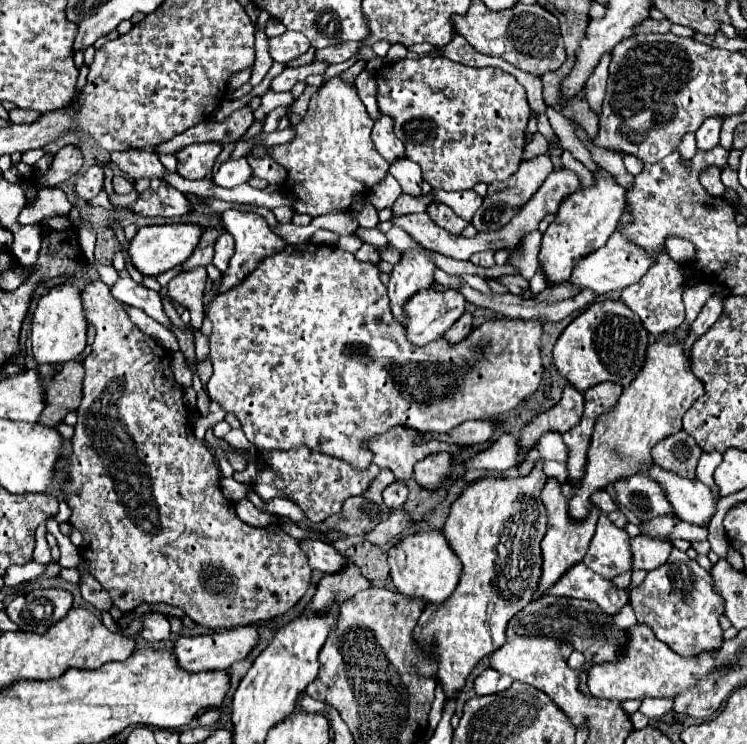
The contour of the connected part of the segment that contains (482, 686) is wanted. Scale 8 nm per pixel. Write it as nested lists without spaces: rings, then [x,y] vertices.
[[[486,669],[480,677],[476,677],[474,689],[476,689],[476,695],[492,695],[492,693],[500,693],[508,689],[510,683],[512,683],[510,677],[504,677],[496,673],[494,669]]]

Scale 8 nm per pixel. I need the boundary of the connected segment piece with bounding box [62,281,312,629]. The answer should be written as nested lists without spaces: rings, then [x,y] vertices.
[[[92,281],[84,287],[84,307],[88,323],[96,327],[96,339],[92,343],[92,353],[82,361],[84,365],[84,379],[82,379],[82,403],[76,409],[78,423],[74,427],[72,435],[72,453],[70,453],[70,465],[68,473],[62,483],[62,493],[66,493],[66,503],[72,509],[72,515],[68,523],[76,527],[84,541],[80,545],[80,557],[88,563],[90,575],[108,591],[114,607],[120,607],[120,611],[128,613],[136,609],[142,603],[154,605],[154,603],[168,603],[178,609],[182,609],[196,625],[206,629],[232,629],[242,625],[252,625],[258,621],[274,619],[284,615],[288,609],[292,609],[312,581],[312,569],[308,565],[306,553],[300,549],[300,543],[284,533],[280,527],[250,527],[244,521],[240,521],[234,513],[232,501],[228,501],[220,491],[220,471],[214,465],[214,457],[204,441],[198,441],[192,431],[190,413],[184,405],[184,387],[180,387],[174,381],[172,369],[168,367],[168,359],[164,359],[168,353],[164,347],[160,347],[150,335],[142,333],[128,317],[128,313],[122,309],[120,303],[110,295],[108,285],[102,281]]]

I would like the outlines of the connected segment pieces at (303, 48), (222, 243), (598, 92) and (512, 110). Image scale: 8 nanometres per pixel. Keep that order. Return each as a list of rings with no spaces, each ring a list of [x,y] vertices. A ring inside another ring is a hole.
[[[286,31],[284,35],[268,39],[268,53],[270,53],[274,63],[284,63],[286,65],[292,59],[300,57],[302,53],[306,53],[308,49],[310,49],[308,37],[302,35],[302,33]]]
[[[224,231],[216,241],[216,255],[214,255],[214,261],[212,261],[220,273],[226,271],[228,261],[230,261],[232,255],[234,255],[234,251],[232,251],[232,235],[228,235]]]
[[[608,55],[608,59],[602,59],[600,67],[596,67],[596,71],[590,75],[590,79],[586,83],[586,101],[596,115],[602,113],[602,101],[604,101],[606,79],[608,79],[608,65],[610,65],[610,55]]]
[[[446,57],[384,63],[374,75],[382,115],[392,117],[408,159],[422,167],[432,189],[464,191],[476,183],[504,181],[518,171],[530,105],[524,87],[498,67],[468,67]]]

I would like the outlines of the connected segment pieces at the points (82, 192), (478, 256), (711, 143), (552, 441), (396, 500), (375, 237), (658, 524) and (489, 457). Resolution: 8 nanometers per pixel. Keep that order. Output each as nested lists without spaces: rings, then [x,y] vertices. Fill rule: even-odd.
[[[94,165],[90,167],[74,185],[74,191],[76,191],[76,197],[78,199],[84,199],[84,201],[90,201],[92,197],[98,195],[98,191],[102,189],[104,185],[104,171],[102,167]]]
[[[482,251],[482,253],[474,253],[472,257],[470,257],[470,261],[474,263],[474,265],[482,265],[482,267],[492,267],[494,265],[494,251]]]
[[[708,119],[702,123],[702,127],[696,131],[696,147],[700,151],[712,151],[720,141],[720,121]]]
[[[548,433],[548,435],[542,435],[540,443],[534,447],[534,451],[528,453],[526,459],[532,459],[532,461],[552,459],[552,461],[558,461],[558,463],[566,463],[566,455],[568,455],[568,451],[564,447],[562,435]]]
[[[392,483],[384,489],[384,503],[390,509],[400,509],[408,499],[408,487],[404,483]]]
[[[374,227],[374,229],[358,229],[356,235],[360,239],[364,239],[364,243],[376,243],[376,245],[386,245],[388,243],[386,235],[378,227]]]
[[[662,515],[660,519],[646,521],[646,523],[642,525],[642,529],[644,529],[646,533],[650,533],[654,539],[664,541],[664,539],[674,531],[674,525],[676,525],[674,515]]]
[[[502,435],[490,449],[478,453],[472,461],[468,461],[466,469],[506,471],[510,467],[516,467],[516,455],[518,455],[518,439],[514,435]]]

